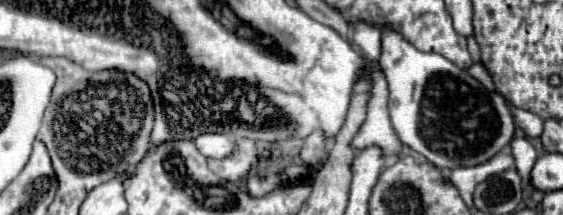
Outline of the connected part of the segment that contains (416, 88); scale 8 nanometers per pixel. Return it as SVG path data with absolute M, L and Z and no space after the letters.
M381 27L381 57L377 63L389 83L389 115L401 143L409 145L415 153L421 153L423 157L427 157L427 161L433 163L435 167L451 171L457 167L485 163L495 153L499 153L505 145L509 145L509 141L513 139L515 123L513 123L511 111L507 109L505 97L495 93L495 99L493 99L491 91L487 91L477 79L473 79L467 71L455 67L443 55L423 53L415 49L395 29Z

